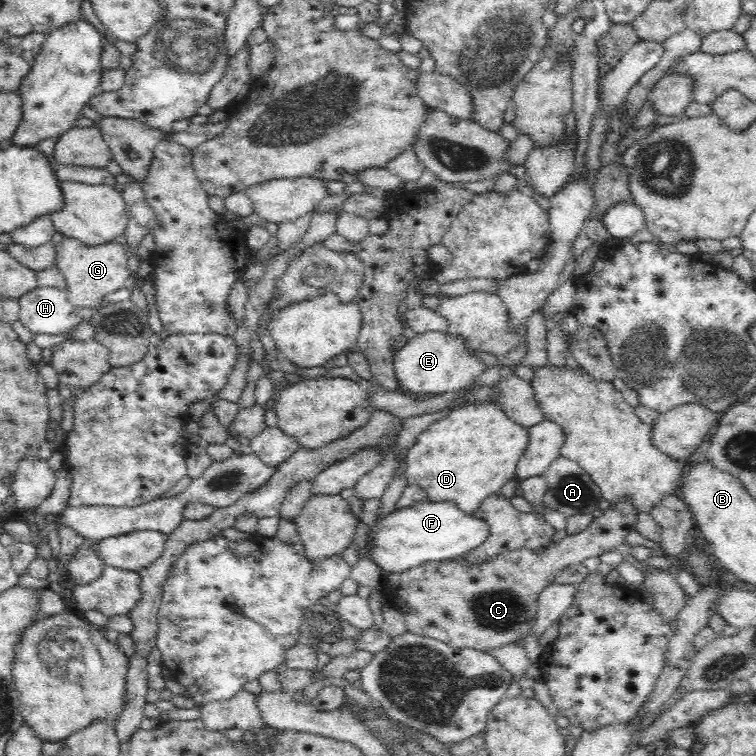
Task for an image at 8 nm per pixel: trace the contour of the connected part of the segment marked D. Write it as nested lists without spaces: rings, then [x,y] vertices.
[[[490,402],[462,405],[445,418],[430,424],[430,427],[418,436],[406,456],[405,477],[408,484],[426,490],[430,501],[452,500],[460,510],[472,515],[486,498],[500,493],[506,482],[516,479],[517,465],[528,447],[528,438],[528,428],[510,420],[500,405]]]

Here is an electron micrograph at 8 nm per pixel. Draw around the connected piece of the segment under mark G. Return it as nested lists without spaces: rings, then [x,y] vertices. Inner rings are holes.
[[[65,237],[55,247],[55,266],[64,275],[68,298],[76,307],[95,310],[106,294],[120,290],[131,277],[131,271],[128,269],[128,251],[120,240],[106,242],[100,246],[88,246],[77,239]]]

